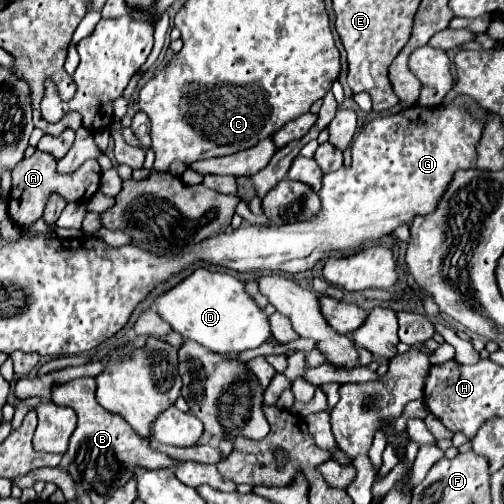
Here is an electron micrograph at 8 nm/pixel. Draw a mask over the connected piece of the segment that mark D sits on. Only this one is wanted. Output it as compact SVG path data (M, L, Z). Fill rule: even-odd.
M196 268L180 284L160 294L154 300L154 310L172 326L174 332L218 354L258 348L270 336L268 316L246 294L244 284L226 272Z

